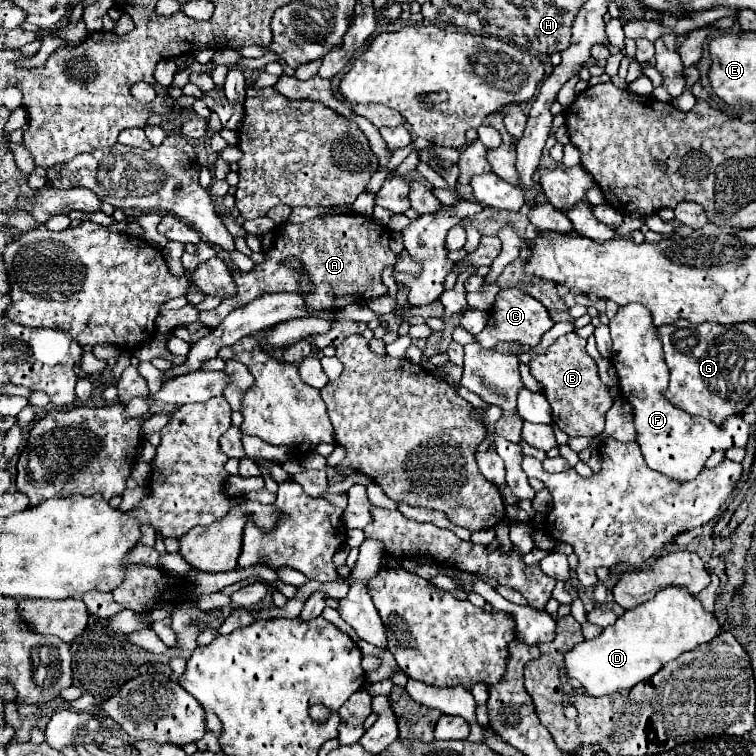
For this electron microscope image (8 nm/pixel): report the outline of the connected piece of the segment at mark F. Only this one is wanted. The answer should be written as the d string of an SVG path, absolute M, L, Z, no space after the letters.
M619 306L615 318L609 322L609 330L613 340L611 360L617 368L621 396L633 406L637 442L647 466L677 480L691 480L701 472L705 460L715 450L727 450L733 446L743 448L747 444L753 426L747 424L741 414L733 414L725 418L721 426L717 426L711 420L689 416L685 410L679 410L663 396L663 390L667 390L669 386L669 368L663 360L663 348L661 340L657 340L657 328L645 306Z

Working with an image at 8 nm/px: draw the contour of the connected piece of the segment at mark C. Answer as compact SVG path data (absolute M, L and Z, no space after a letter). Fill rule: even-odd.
M507 288L497 294L497 300L489 314L489 322L487 322L485 330L477 336L477 342L485 348L493 348L501 340L515 340L515 342L521 342L527 346L535 346L535 344L539 344L541 336L551 326L553 326L553 320L549 318L549 314L541 302L537 302L533 296L525 294L519 288Z

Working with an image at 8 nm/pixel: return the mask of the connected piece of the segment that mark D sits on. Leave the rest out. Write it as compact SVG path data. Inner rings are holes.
M665 588L655 594L653 600L647 600L623 616L615 624L603 628L603 632L593 640L583 640L569 652L565 652L563 668L559 670L563 686L563 710L568 719L575 719L577 710L569 700L575 696L571 680L577 680L583 686L587 696L605 696L619 690L631 690L639 682L645 682L657 674L667 662L679 658L683 652L695 650L699 644L713 640L721 632L719 620L709 614L701 602L691 596L685 588Z

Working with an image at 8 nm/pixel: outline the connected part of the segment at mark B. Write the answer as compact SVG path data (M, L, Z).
M577 332L561 336L543 356L531 360L531 374L543 384L543 394L553 410L553 424L557 424L569 438L573 436L599 436L605 428L605 412L613 406L613 398L599 380L597 364L585 350L585 338Z

